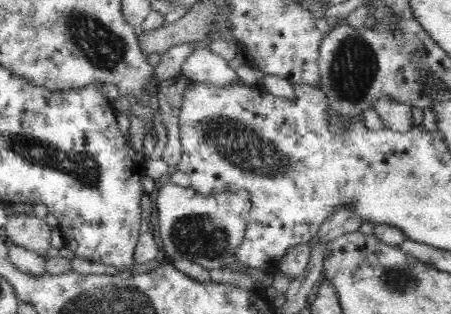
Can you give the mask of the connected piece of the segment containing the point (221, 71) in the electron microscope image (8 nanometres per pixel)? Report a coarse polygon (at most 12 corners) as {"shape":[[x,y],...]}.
{"shape":[[207,46],[196,47],[180,73],[190,81],[238,83],[227,61]]}

